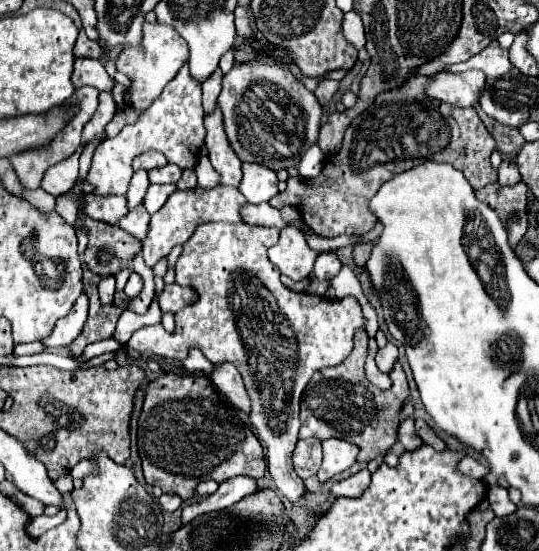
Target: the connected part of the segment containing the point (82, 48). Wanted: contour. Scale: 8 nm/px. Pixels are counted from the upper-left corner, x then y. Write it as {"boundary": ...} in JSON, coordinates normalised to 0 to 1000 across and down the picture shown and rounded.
{"boundary":[[[148,56],[145,64],[145,74],[137,82],[137,100],[141,103],[171,103],[171,107],[186,107],[186,96],[189,96],[189,85],[182,74],[167,74],[160,67],[156,56]]]}

